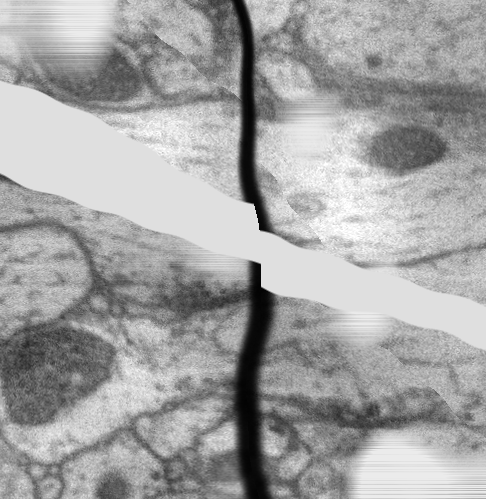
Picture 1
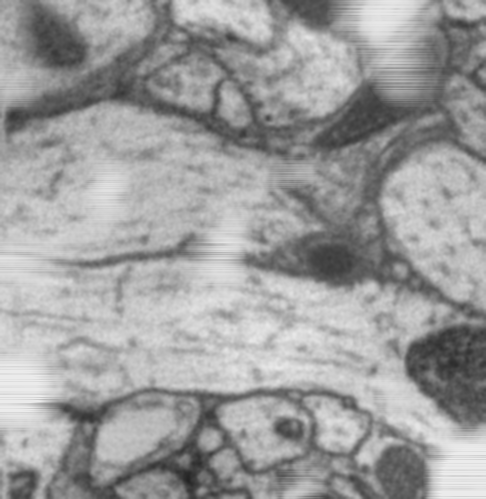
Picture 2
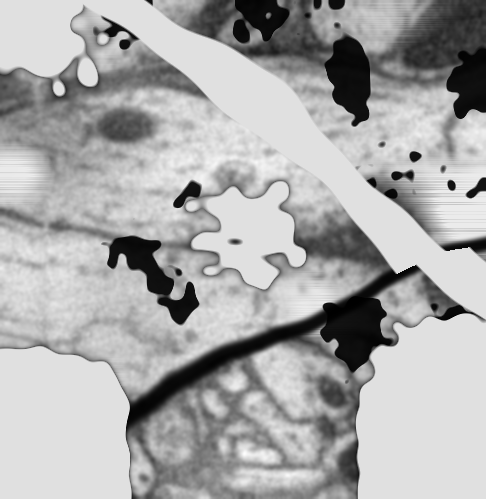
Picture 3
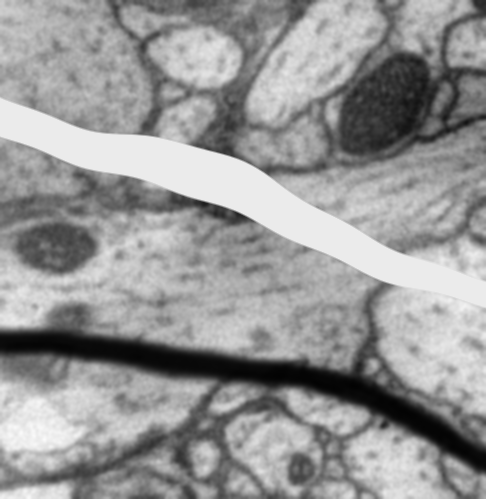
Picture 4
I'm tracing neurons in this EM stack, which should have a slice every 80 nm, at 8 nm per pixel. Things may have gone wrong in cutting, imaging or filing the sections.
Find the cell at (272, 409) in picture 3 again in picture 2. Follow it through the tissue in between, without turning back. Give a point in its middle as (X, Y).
(267, 489)

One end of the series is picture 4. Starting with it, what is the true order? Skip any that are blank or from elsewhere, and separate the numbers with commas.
4, 1, 3, 2

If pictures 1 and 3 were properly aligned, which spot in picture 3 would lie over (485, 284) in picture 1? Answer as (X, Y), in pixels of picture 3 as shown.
(61, 276)

